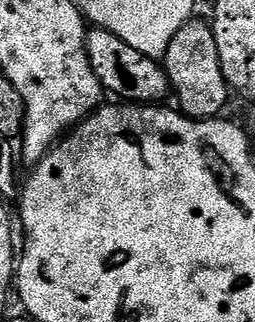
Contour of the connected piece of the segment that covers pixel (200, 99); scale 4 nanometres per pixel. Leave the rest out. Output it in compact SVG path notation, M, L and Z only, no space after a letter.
M191 18L183 28L176 30L176 38L172 38L164 57L164 67L173 99L178 99L177 107L182 115L191 120L212 120L223 115L222 107L232 96L232 89L220 66L220 50L216 46L213 27L198 19Z

